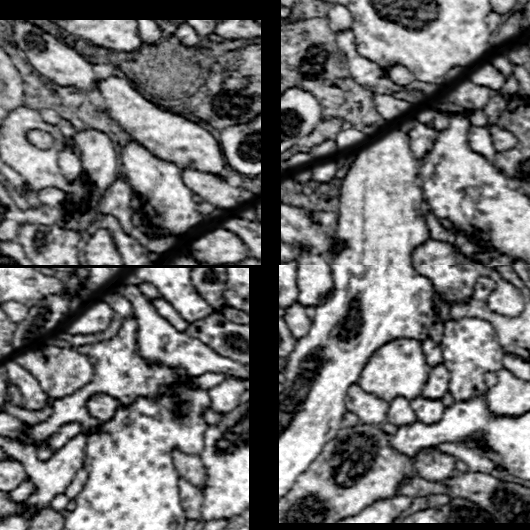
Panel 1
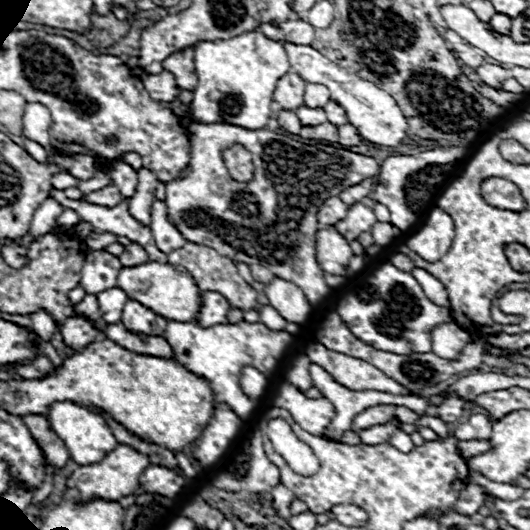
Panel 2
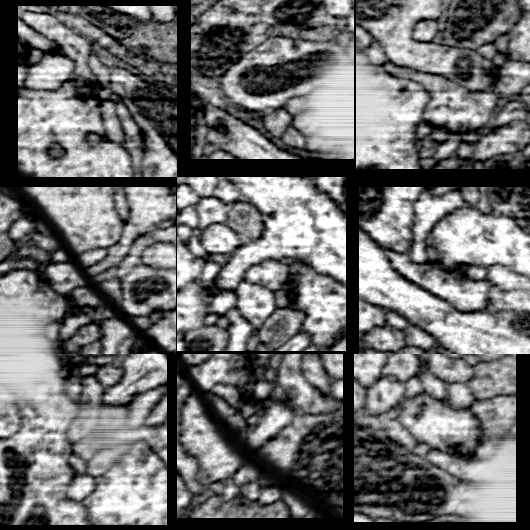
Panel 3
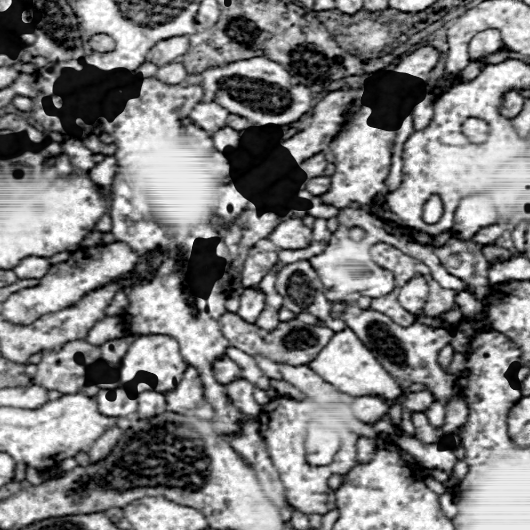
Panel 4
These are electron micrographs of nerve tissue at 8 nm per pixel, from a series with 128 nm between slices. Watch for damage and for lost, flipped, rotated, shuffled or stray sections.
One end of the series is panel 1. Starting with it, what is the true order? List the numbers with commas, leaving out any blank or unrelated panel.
1, 4, 3, 2

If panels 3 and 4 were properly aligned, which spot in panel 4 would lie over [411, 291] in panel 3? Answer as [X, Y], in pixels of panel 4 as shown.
[118, 275]

